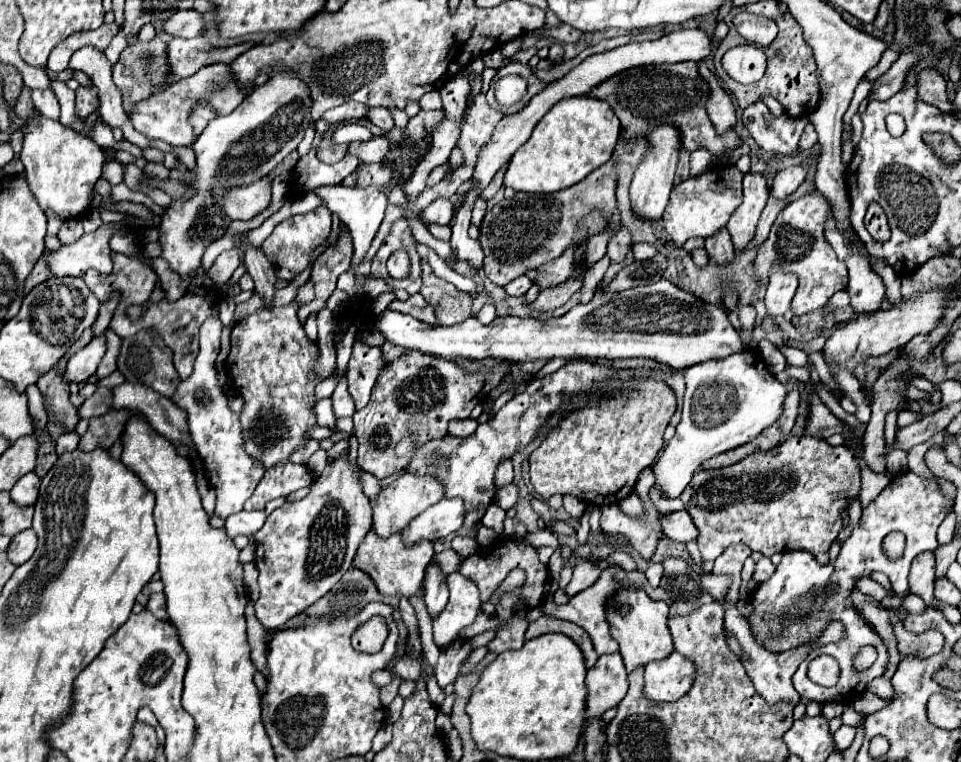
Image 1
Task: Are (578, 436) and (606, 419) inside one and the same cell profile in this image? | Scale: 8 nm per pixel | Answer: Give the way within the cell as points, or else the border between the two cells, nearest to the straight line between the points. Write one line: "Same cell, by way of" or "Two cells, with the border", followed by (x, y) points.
Same cell, by way of (576, 433), (581, 428), (590, 437)

